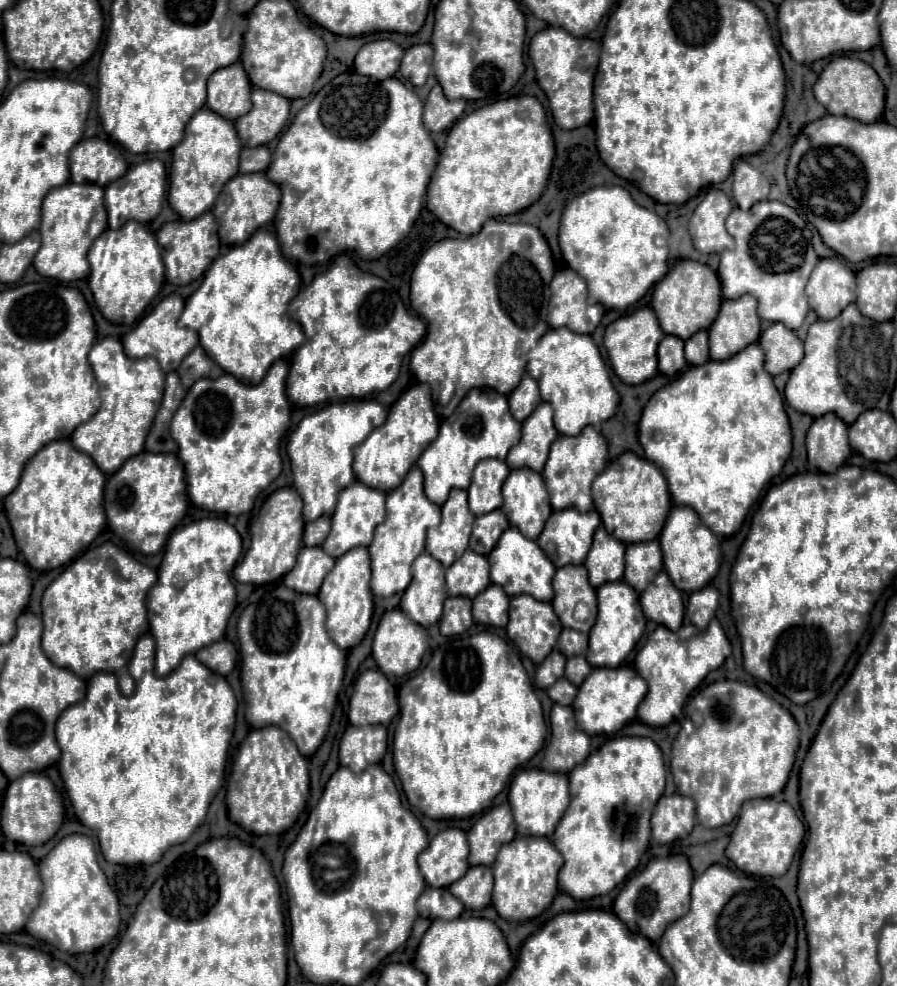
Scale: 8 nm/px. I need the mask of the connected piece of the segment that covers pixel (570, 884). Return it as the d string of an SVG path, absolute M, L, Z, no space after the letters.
M621 736L605 742L597 752L575 766L569 774L571 802L553 834L555 848L563 854L565 864L559 870L559 888L575 900L603 896L621 884L637 868L651 840L651 812L665 790L665 764L659 746L651 738Z

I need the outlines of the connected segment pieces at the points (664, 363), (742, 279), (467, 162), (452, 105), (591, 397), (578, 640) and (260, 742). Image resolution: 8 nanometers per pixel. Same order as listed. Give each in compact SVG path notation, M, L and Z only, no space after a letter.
M665 336L661 340L661 346L657 350L659 358L659 372L665 376L677 376L685 366L685 356L683 356L683 346L685 342L677 336Z
M765 200L747 212L735 206L725 220L725 228L735 242L721 252L719 280L723 286L723 298L733 300L751 294L759 300L759 318L781 322L791 330L799 328L809 312L803 290L819 262L805 220L791 206Z
M513 96L507 100L483 106L469 116L461 118L447 136L445 148L439 154L439 164L433 172L427 190L426 206L443 224L453 230L473 236L489 218L517 214L531 204L535 204L547 184L551 164L553 164L553 136L545 120L545 110L541 102L533 96Z
M433 86L429 98L425 102L423 122L429 132L443 132L449 130L465 112L465 100L447 100L441 86Z
M569 328L549 330L527 354L527 372L539 384L541 398L553 408L553 422L559 434L577 436L585 426L597 426L619 408L619 394L611 384L609 370L589 334L575 334Z
M563 628L563 632L561 632L555 648L557 648L565 658L577 656L577 654L585 654L585 650L587 650L587 634L577 632L577 630Z
M277 726L251 730L243 740L227 784L229 818L253 834L281 834L289 830L309 796L309 768L289 734Z

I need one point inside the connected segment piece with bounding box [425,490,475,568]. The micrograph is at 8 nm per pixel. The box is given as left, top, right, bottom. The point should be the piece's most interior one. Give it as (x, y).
(447, 542)

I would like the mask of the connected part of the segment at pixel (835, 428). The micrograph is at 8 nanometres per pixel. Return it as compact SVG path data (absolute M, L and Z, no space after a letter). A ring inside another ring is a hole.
M831 412L817 418L807 432L807 454L813 468L827 474L837 472L851 454L847 424Z

